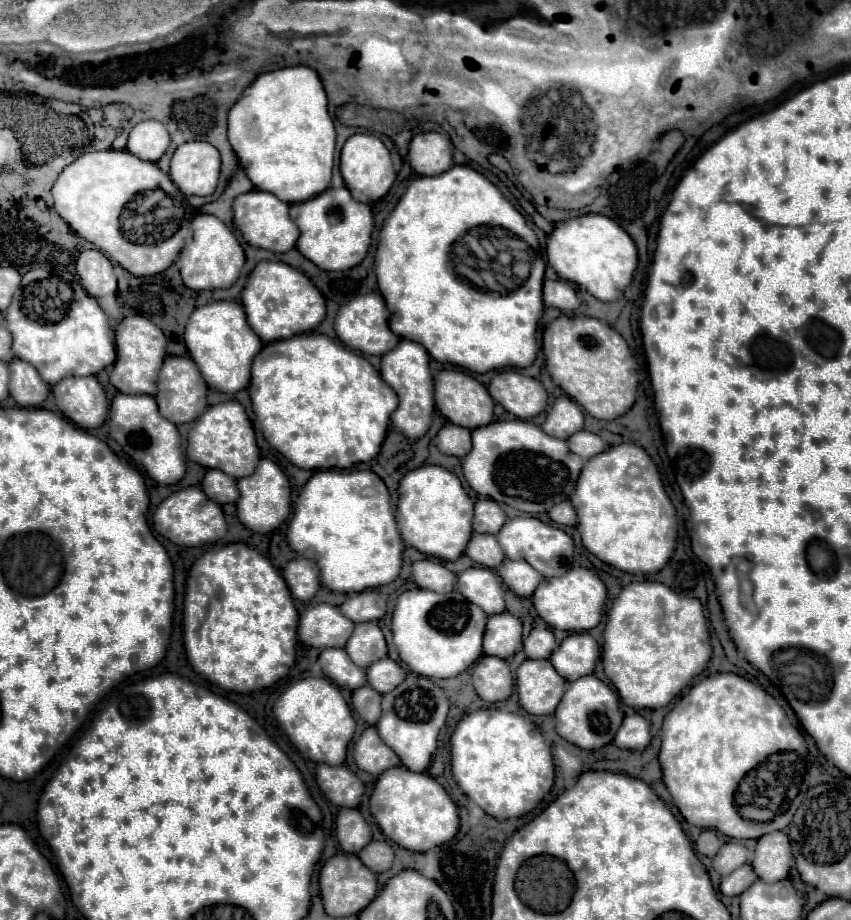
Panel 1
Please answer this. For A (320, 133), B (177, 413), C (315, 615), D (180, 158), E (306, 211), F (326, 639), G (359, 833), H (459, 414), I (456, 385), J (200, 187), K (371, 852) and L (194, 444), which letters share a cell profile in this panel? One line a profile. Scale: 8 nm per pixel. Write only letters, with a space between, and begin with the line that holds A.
A
B
C F
D J
E
G
H I
K
L

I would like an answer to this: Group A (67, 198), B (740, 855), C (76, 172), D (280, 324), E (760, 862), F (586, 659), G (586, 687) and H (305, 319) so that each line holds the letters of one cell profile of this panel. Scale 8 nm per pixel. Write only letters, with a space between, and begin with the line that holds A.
A C
B
D H
E
F
G

